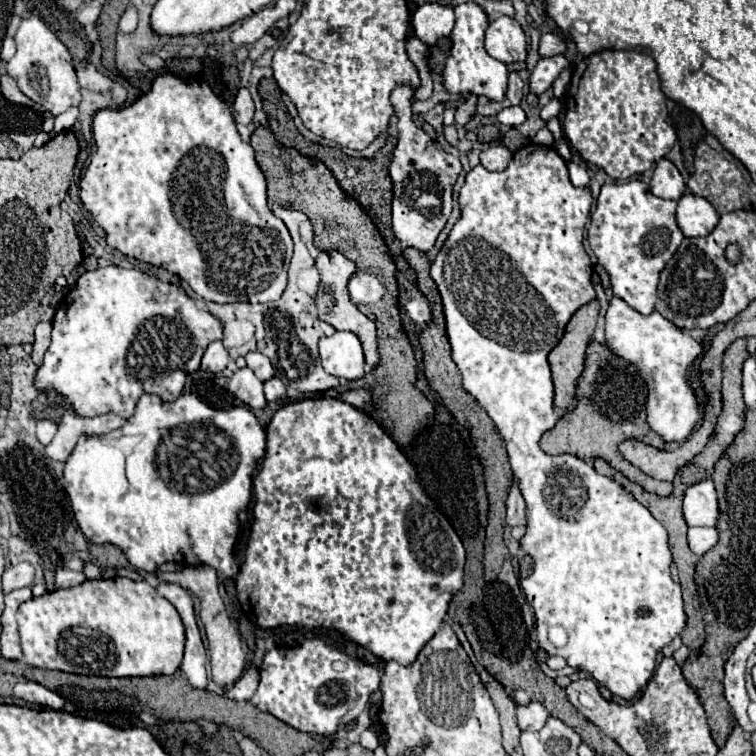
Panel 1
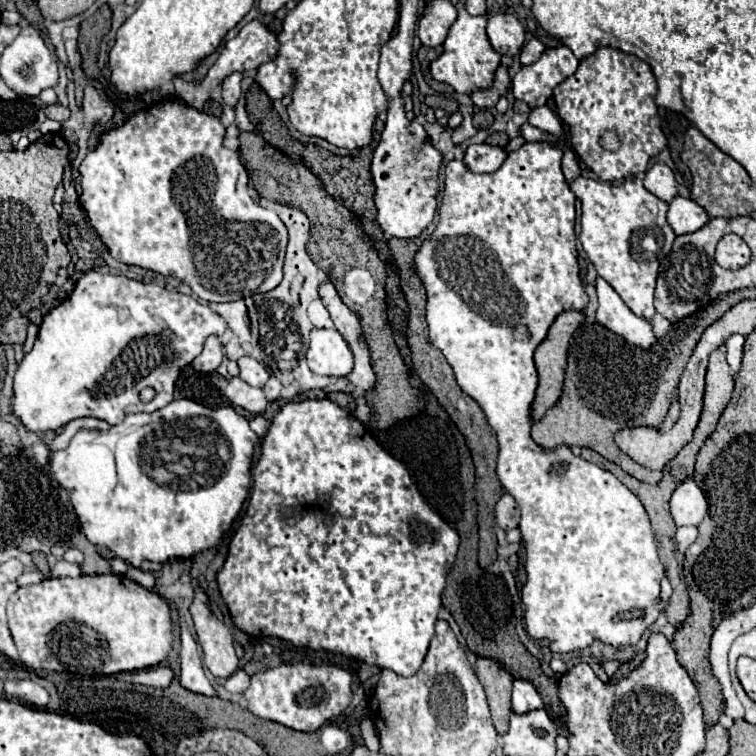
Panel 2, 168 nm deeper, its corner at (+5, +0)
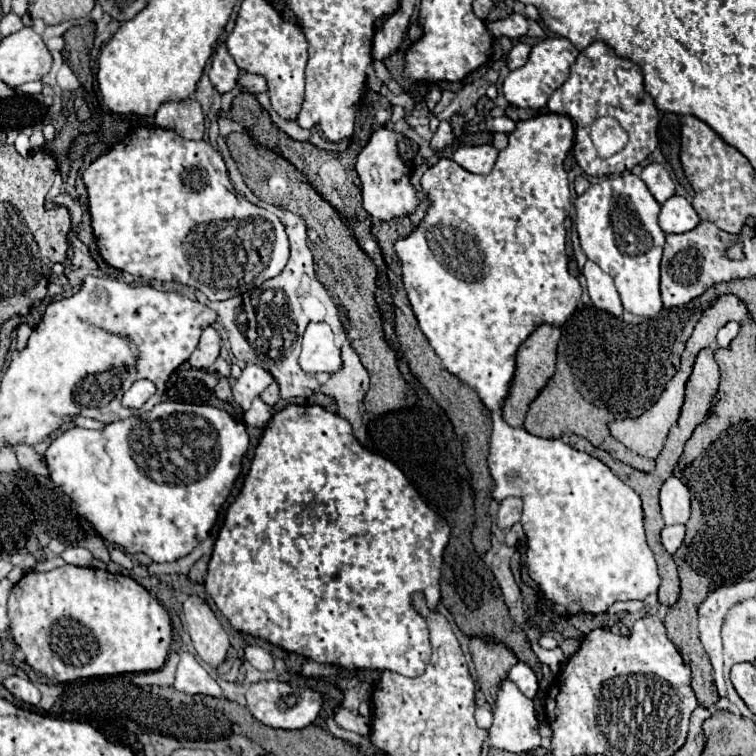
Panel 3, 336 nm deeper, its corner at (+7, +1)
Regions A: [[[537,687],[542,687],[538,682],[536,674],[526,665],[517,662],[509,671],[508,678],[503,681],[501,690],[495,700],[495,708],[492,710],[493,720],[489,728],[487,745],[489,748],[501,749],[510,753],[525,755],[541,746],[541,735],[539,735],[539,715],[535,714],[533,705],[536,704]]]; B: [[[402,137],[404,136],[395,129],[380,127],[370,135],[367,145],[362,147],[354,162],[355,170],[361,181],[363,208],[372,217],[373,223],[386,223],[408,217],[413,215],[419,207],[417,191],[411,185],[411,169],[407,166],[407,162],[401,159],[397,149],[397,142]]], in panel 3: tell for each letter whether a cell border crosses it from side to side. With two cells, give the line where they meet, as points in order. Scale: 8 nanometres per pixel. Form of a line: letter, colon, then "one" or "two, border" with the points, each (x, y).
A: two, border (508, 677), (524, 696), (535, 701)
B: one

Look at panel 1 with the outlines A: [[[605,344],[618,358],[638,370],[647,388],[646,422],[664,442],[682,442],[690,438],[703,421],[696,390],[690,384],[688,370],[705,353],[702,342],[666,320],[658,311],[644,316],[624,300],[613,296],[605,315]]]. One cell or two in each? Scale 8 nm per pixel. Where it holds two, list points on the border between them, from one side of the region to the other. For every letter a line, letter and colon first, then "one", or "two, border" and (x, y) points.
A: one

